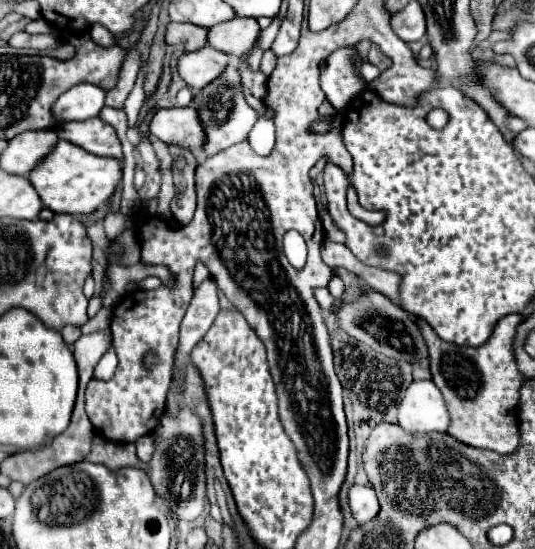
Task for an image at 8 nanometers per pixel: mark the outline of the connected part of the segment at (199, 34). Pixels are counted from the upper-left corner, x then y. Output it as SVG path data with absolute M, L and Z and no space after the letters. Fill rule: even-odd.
M169 23L165 39L169 45L183 45L185 51L197 51L207 45L207 29L189 23Z

